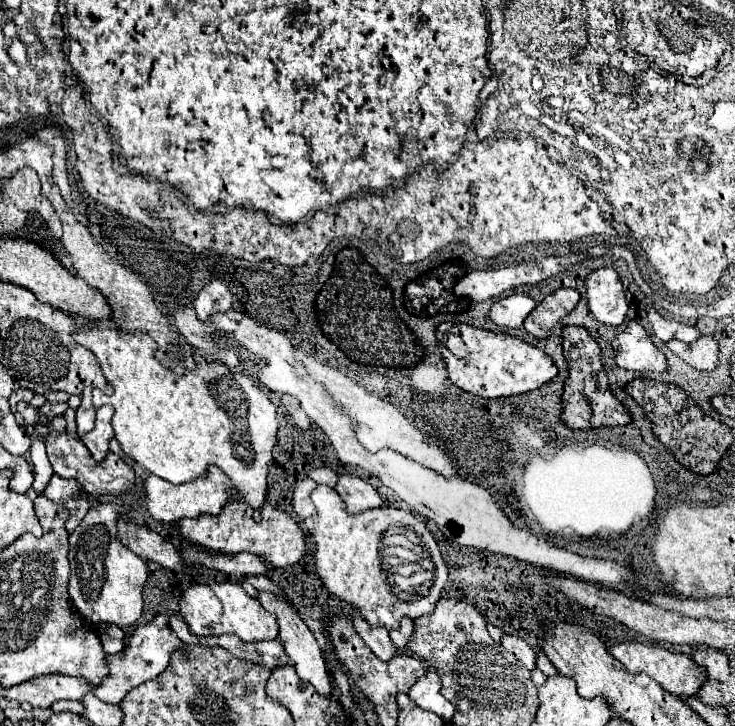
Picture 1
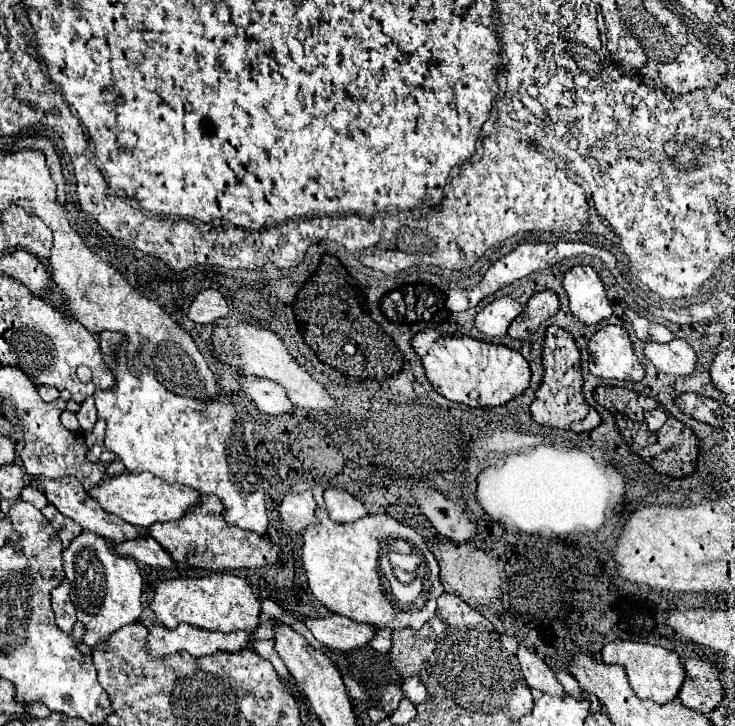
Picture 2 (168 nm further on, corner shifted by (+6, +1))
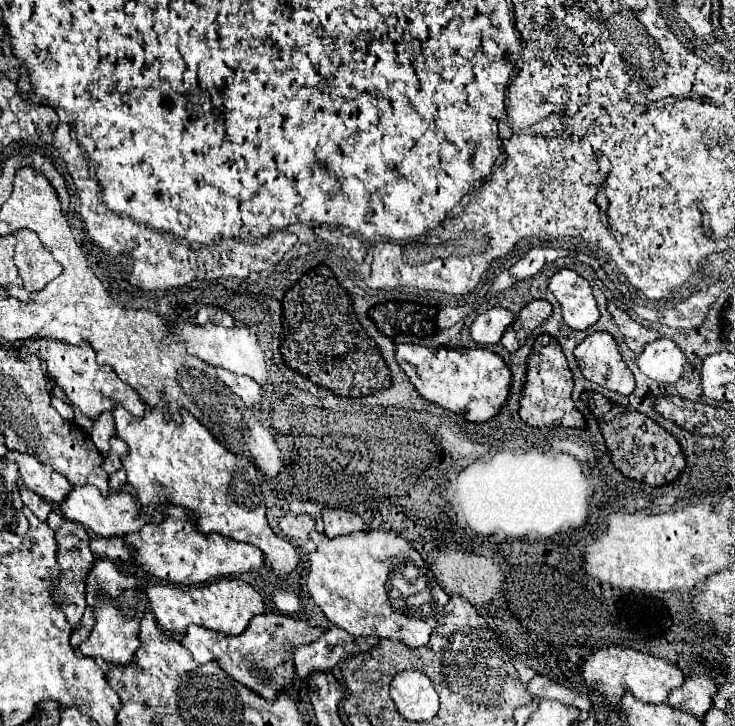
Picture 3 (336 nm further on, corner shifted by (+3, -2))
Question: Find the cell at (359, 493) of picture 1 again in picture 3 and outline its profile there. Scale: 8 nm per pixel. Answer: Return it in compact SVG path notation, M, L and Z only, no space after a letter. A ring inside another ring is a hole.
M323 509L323 521L325 521L325 535L327 537L337 537L337 535L347 535L353 531L363 531L365 523L363 519L347 509Z

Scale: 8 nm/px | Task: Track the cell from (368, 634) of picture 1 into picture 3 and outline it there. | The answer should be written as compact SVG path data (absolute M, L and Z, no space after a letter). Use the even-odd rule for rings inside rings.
M265 613L253 617L249 627L241 635L225 635L197 625L187 627L181 645L191 651L197 663L217 661L225 669L225 673L231 675L235 681L241 681L245 687L257 691L257 695L263 695L265 699L275 699L277 691L287 689L293 683L293 673L279 673L291 671L291 649L297 645L313 643L321 635L325 635L325 629L311 627L307 621L293 619L289 615Z

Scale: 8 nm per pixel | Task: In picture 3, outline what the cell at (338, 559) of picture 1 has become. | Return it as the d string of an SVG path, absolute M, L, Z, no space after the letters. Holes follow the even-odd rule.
M311 531L315 551L309 555L309 573L307 587L313 601L321 607L325 617L345 629L351 635L377 635L387 639L399 639L409 647L423 647L433 633L449 595L437 585L433 573L427 569L423 557L417 549L393 531L357 531L353 535L341 535L329 539L325 533ZM419 593L419 603L407 603L409 595Z

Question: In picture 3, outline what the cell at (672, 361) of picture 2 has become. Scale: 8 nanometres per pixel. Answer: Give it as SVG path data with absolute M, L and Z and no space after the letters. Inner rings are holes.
M657 339L643 349L643 353L637 357L637 365L647 377L659 383L675 383L685 371L687 357L675 341Z

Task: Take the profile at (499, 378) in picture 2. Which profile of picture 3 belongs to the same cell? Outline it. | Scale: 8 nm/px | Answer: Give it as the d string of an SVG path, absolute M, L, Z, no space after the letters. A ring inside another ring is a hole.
M403 343L397 345L397 363L425 399L469 421L489 421L507 405L511 371L509 365L489 349L451 349Z

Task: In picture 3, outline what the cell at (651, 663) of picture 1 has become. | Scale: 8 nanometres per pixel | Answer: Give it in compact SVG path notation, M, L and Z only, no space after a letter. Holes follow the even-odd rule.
M615 645L593 653L591 659L587 659L581 665L581 675L583 675L585 683L589 687L597 689L601 695L605 695L613 707L619 705L619 699L627 687L639 701L667 703L669 691L681 687L681 683L683 683L683 673L675 663L671 663L667 659L657 659L657 657L645 655L635 649L625 649L625 647L615 647Z

